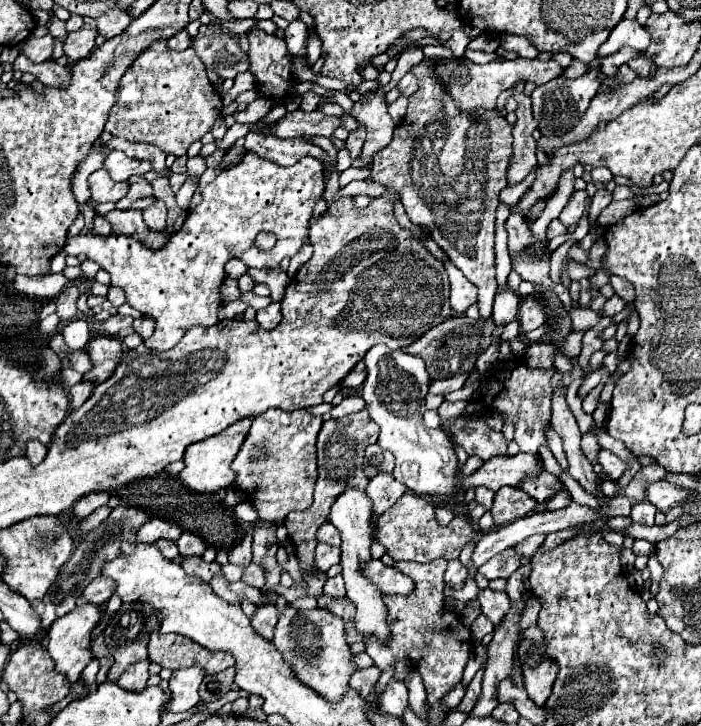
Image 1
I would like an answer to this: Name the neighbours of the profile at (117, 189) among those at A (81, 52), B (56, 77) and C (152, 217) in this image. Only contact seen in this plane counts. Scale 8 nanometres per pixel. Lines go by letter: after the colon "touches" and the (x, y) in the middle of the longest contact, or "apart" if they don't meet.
A: apart
B: apart
C: apart

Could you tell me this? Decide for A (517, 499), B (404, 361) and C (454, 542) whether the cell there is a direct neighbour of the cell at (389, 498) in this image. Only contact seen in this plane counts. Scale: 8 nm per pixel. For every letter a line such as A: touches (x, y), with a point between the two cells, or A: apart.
A: apart
B: touches (400, 481)
C: touches (392, 505)

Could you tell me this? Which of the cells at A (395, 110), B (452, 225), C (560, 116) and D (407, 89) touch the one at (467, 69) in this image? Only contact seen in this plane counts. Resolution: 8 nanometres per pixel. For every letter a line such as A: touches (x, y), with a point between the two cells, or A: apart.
A: apart
B: touches (453, 97)
C: touches (549, 80)
D: apart

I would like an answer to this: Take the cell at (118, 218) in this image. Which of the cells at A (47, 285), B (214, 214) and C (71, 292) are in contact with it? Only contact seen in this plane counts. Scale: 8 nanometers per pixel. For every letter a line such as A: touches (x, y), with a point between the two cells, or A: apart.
A: apart
B: touches (142, 242)
C: apart

